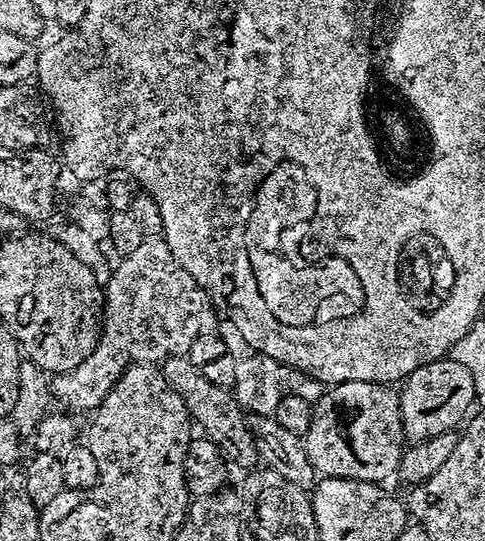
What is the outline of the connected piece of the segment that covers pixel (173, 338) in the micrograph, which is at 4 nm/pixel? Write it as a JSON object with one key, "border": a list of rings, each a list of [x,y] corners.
{"border":[[[144,238],[141,248],[132,254],[122,255],[118,259],[119,267],[105,282],[105,325],[99,335],[99,342],[77,368],[69,368],[64,374],[56,374],[51,380],[51,393],[54,401],[59,402],[64,411],[76,415],[93,412],[109,396],[120,376],[129,367],[155,366],[162,364],[167,358],[186,356],[189,348],[193,348],[193,340],[202,334],[212,333],[217,326],[217,308],[211,303],[211,297],[204,292],[201,284],[177,264],[173,252],[169,252],[169,244],[162,238]]]}

